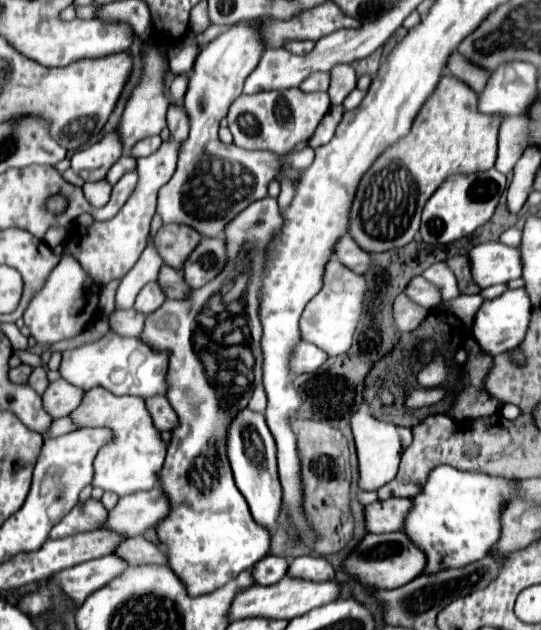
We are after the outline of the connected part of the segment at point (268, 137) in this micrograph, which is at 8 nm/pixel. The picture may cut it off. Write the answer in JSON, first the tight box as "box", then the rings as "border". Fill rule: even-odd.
{"box":[228,89,330,155],"border":[[[298,89],[286,91],[264,91],[256,95],[240,95],[228,111],[228,127],[234,135],[234,145],[242,149],[270,151],[276,155],[288,155],[296,145],[306,143],[320,119],[330,109],[330,97],[324,91],[304,93]]]}

